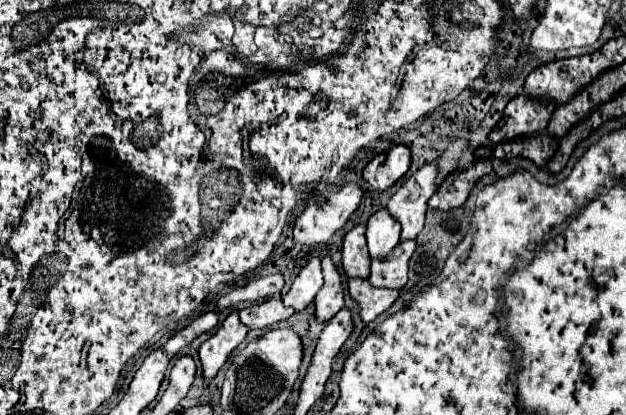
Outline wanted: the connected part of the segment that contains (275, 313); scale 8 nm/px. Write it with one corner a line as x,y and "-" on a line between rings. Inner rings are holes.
269,299
265,303
259,305
251,305
239,311
241,323
247,325
249,329
263,329
263,327
271,327
279,321
285,321
287,317
291,317
295,311
285,307
283,301
279,299

